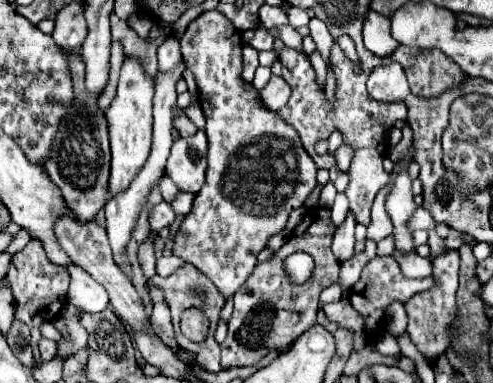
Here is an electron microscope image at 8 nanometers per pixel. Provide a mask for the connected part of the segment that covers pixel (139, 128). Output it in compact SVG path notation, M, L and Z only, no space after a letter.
M127 56L121 68L117 94L107 108L105 116L109 122L109 136L111 136L111 176L109 176L109 196L117 196L117 192L125 192L129 188L133 176L145 166L145 160L151 152L151 132L153 132L153 78L145 74L137 58Z

